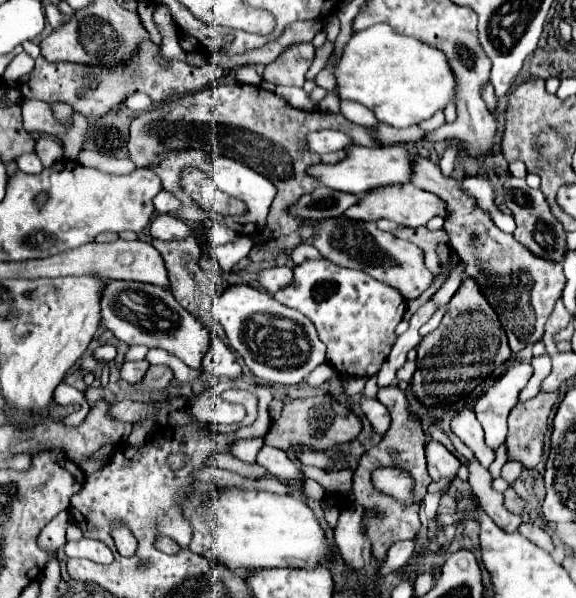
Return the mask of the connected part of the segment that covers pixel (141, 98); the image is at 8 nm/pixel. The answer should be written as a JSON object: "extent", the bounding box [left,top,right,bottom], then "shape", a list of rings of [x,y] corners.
{"extent":[125,94,151,110],"shape":[[[133,94],[133,96],[129,96],[129,100],[125,102],[125,106],[129,108],[129,110],[147,110],[149,106],[151,106],[151,100],[149,100],[149,96],[147,94]]]}

